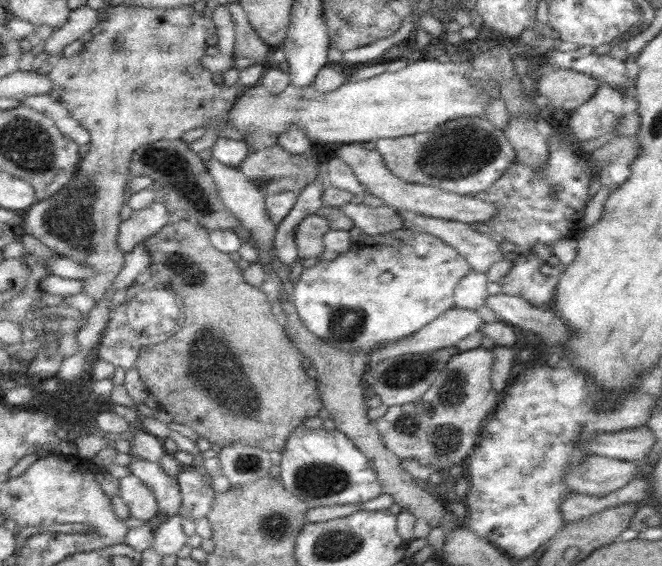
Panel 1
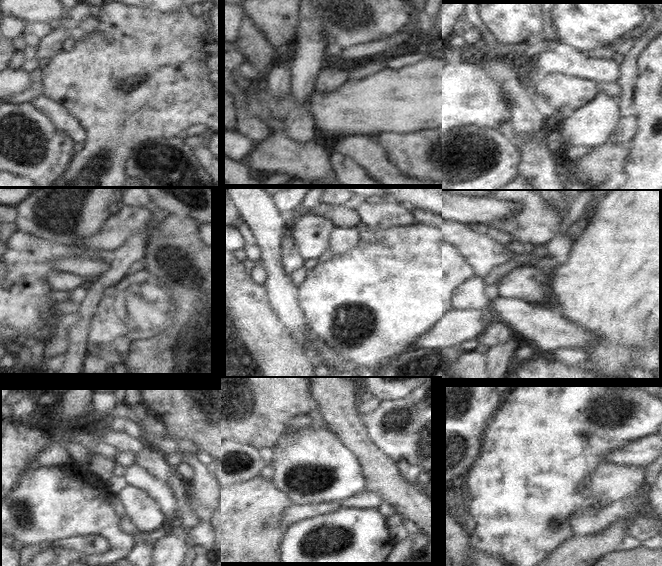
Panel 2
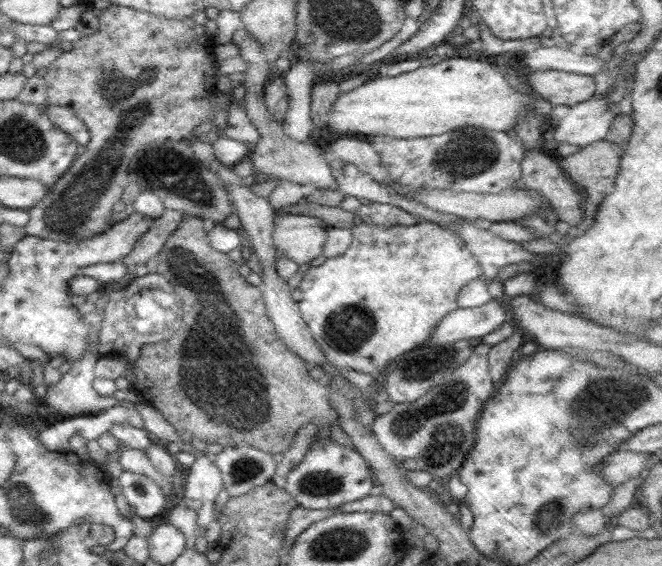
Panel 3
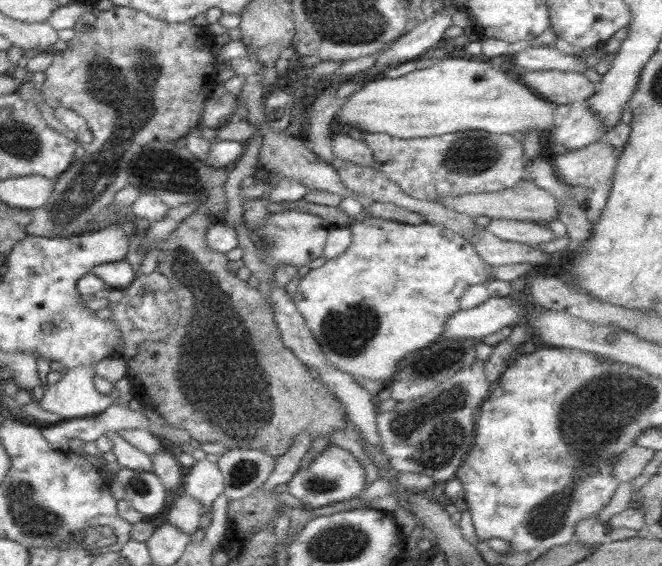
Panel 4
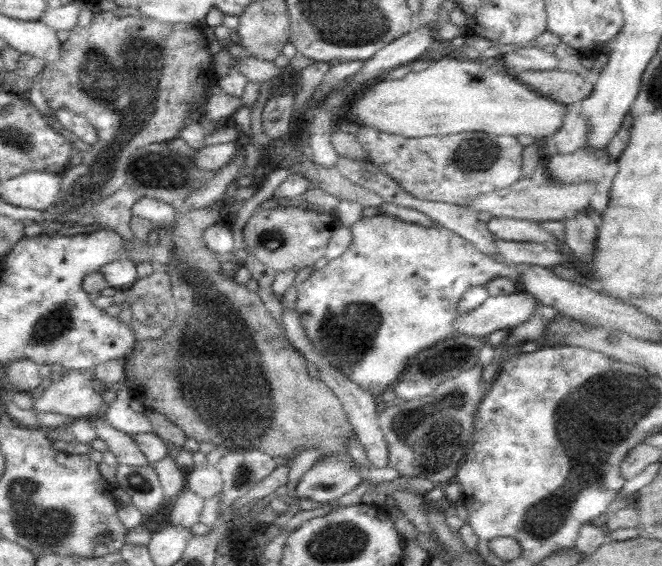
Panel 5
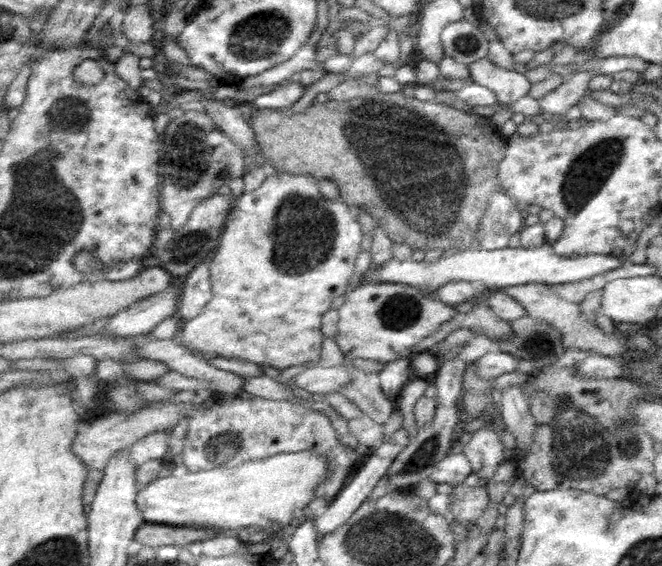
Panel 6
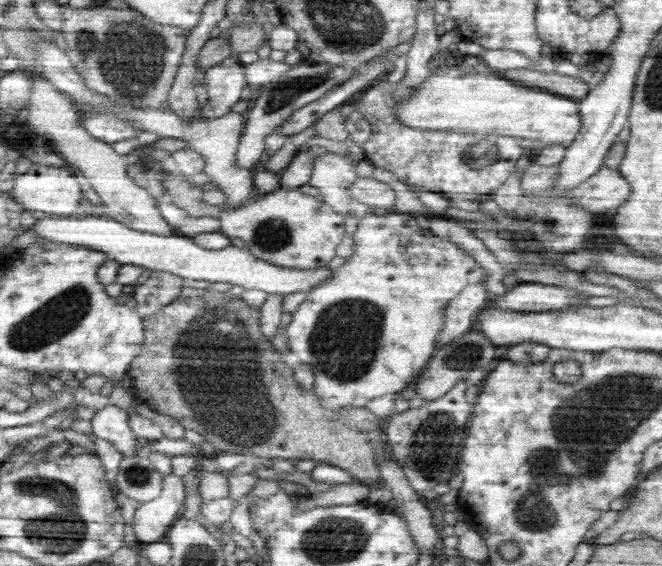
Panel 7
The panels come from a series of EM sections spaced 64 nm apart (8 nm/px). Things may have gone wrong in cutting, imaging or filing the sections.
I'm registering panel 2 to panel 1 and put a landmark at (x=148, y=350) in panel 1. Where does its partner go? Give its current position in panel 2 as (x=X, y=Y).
(x=138, y=345)

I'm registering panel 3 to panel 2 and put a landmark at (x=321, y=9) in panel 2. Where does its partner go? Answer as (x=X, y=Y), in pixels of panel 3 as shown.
(x=317, y=15)

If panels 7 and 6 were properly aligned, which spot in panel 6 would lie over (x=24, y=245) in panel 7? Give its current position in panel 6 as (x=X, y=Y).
(x=637, y=238)

